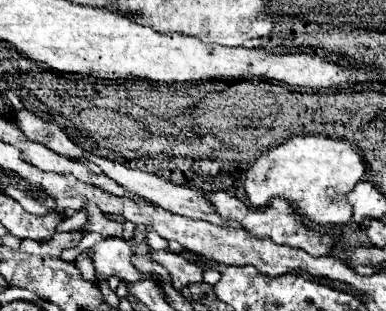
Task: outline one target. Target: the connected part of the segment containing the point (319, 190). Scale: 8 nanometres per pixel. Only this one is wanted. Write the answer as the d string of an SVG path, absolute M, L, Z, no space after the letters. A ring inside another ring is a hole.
M294 136L286 140L286 144L270 148L250 166L244 190L254 208L268 206L272 198L280 196L294 204L294 208L310 222L342 224L352 218L352 206L346 202L346 194L354 190L364 172L364 158L346 140L332 140L326 136ZM328 190L334 190L336 198L330 198Z

